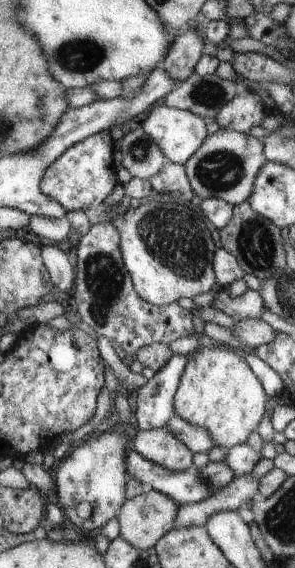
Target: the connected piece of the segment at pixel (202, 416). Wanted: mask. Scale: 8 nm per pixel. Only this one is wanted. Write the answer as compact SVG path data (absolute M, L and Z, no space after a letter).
M198 347L199 350L189 356L188 367L174 396L175 415L193 426L205 428L215 446L231 451L234 446L246 443L249 434L256 431L270 398L241 354L227 348Z

